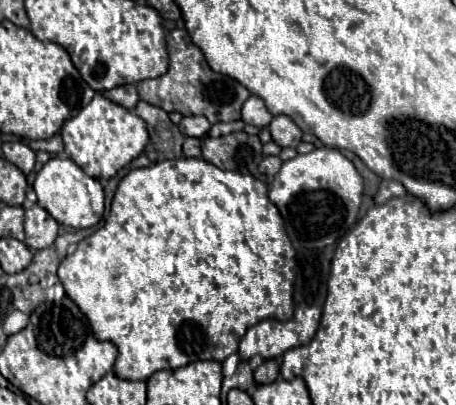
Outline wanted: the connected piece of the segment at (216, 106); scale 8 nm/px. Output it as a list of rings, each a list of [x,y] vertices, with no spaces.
[[[173,29],[167,33],[167,51],[169,51],[169,71],[161,77],[135,83],[137,93],[143,101],[161,107],[167,113],[177,111],[183,117],[203,115],[211,125],[221,121],[231,123],[241,119],[239,111],[251,93],[235,79],[211,71],[201,49],[191,41],[185,29]]]

